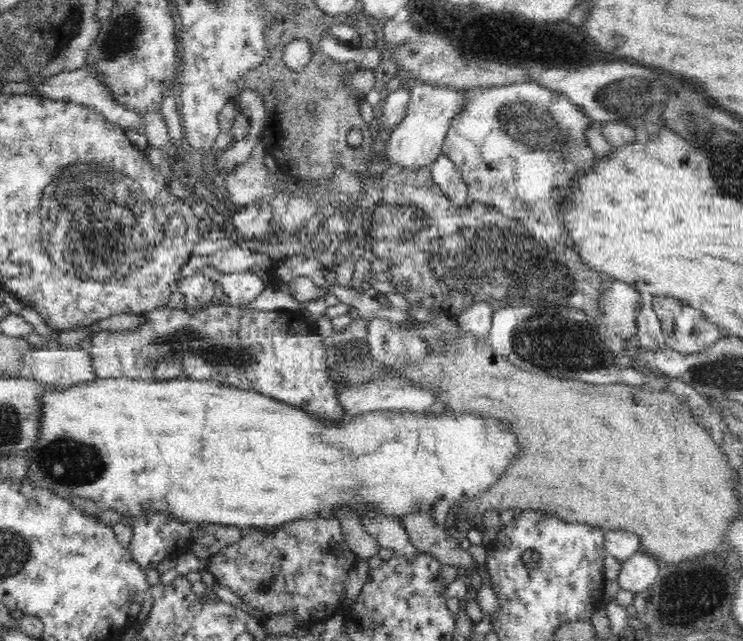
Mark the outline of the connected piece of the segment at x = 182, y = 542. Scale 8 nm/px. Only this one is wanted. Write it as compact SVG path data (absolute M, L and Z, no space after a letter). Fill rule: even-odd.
M163 514L146 515L136 519L128 549L132 559L147 573L156 569L164 558L184 548L193 539L194 527Z

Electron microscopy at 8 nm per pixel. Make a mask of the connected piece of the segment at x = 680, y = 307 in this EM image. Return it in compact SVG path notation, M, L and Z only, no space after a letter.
M656 296L653 297L652 303L662 325L665 344L676 352L699 353L712 346L718 339L725 337L725 334L717 328L713 321L705 319L704 313L696 308L690 308L677 297Z

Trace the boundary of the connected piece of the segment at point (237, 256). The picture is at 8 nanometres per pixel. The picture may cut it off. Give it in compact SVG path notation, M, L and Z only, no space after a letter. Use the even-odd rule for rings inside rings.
M243 246L233 247L229 250L218 250L209 257L209 266L217 268L222 273L242 272L268 262L270 262L269 256L262 252L251 252Z

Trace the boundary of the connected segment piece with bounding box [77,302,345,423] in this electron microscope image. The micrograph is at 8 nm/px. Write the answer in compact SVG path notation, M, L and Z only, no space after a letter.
M211 303L208 304L208 307L204 311L197 310L189 310L185 309L173 309L171 306L166 305L163 308L155 309L152 312L148 312L143 315L145 321L142 325L139 326L138 329L127 329L126 332L114 332L114 334L96 334L96 336L92 336L92 338L84 337L78 344L77 348L83 350L84 352L89 352L88 356L90 357L91 367L93 370L93 375L96 379L103 378L112 378L112 377L126 377L129 379L138 379L142 371L148 368L154 368L158 363L158 360L166 360L166 358L181 358L180 367L188 377L192 380L216 380L220 381L221 384L224 385L233 385L234 388L240 389L253 389L254 392L264 393L265 396L274 397L278 401L284 401L289 403L290 405L294 405L294 407L300 407L300 409L304 409L304 411L308 411L308 413L312 413L314 417L318 417L318 419L326 419L336 421L341 421L345 418L344 411L338 404L340 401L337 400L336 392L334 392L334 386L332 386L332 380L328 378L328 369L330 366L326 368L326 360L324 360L324 346L320 344L320 336L316 334L316 326L314 324L304 324L302 322L302 318L300 318L300 314L298 314L300 310L290 310L290 311L278 311L278 312L264 312L262 310L254 310L249 306L244 308L234 308L233 305L228 305L224 303Z

